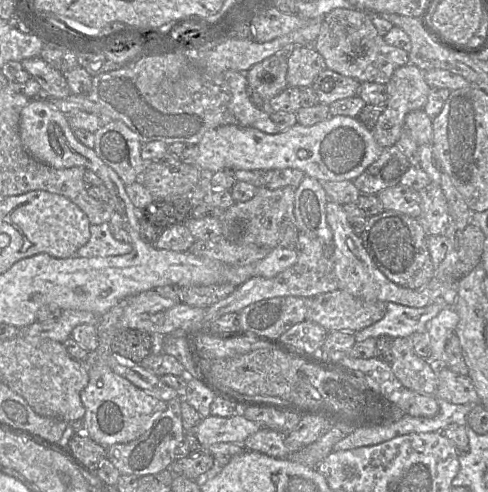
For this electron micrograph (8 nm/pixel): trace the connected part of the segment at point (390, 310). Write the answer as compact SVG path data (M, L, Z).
M438 300L422 308L387 302L385 316L376 323L355 332L356 342L383 335L394 339L410 337L417 332L426 332L427 323L446 306L444 300Z

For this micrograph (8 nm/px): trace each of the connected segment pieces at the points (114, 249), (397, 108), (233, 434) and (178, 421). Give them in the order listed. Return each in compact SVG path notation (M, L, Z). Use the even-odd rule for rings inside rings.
M109 223L90 225L89 241L77 250L78 257L106 257L128 254L132 250L129 242L120 242L112 235Z
M412 63L397 68L387 84L388 99L384 111L371 129L381 148L397 144L406 115L424 109L431 87L424 79L424 72Z
M242 413L232 417L210 415L200 421L193 429L193 434L204 450L216 443L243 443L261 428L260 424L248 420Z
M177 397L167 402L168 407L152 426L140 437L127 443L115 444L107 448L107 458L119 470L120 474L144 476L170 468L177 459L176 449L185 436L183 428L182 398Z

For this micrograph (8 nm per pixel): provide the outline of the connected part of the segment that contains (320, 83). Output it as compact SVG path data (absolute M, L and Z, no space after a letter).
M326 68L315 79L312 87L319 103L330 105L337 100L358 95L360 85L358 80Z

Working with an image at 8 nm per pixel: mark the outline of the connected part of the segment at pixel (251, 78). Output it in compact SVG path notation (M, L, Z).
M286 52L276 53L252 66L246 73L248 86L265 102L280 94L287 85L288 61Z

